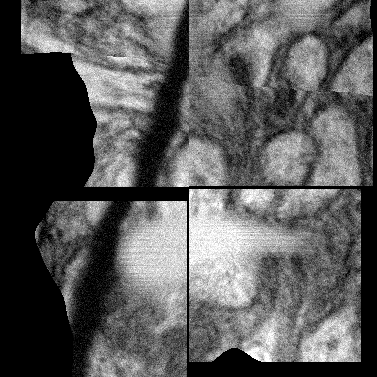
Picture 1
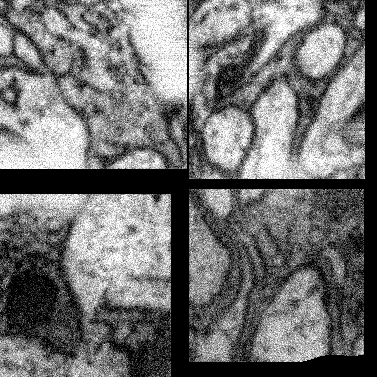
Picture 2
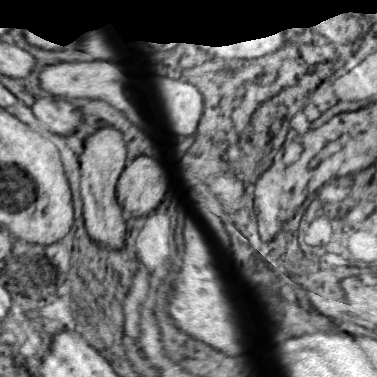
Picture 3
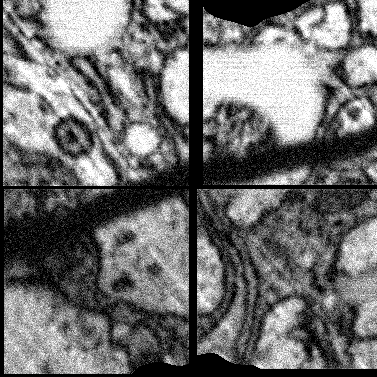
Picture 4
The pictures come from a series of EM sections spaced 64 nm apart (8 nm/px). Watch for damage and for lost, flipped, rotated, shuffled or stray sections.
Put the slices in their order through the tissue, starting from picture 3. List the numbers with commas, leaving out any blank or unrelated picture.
3, 2, 1, 4

